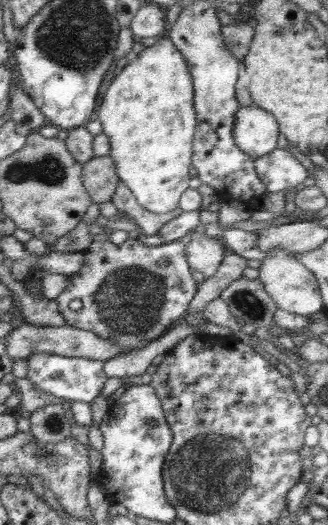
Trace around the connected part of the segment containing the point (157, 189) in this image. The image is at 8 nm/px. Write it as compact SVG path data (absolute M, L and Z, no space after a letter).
M166 34L159 41L145 49L137 56L131 55L127 65L120 70L121 74L111 82L103 104L99 106L97 119L101 121L103 133L111 143L111 158L119 180L130 188L137 202L155 214L167 214L177 210L181 194L189 188L189 168L197 113L195 113L193 77L185 57L175 48L175 44Z

